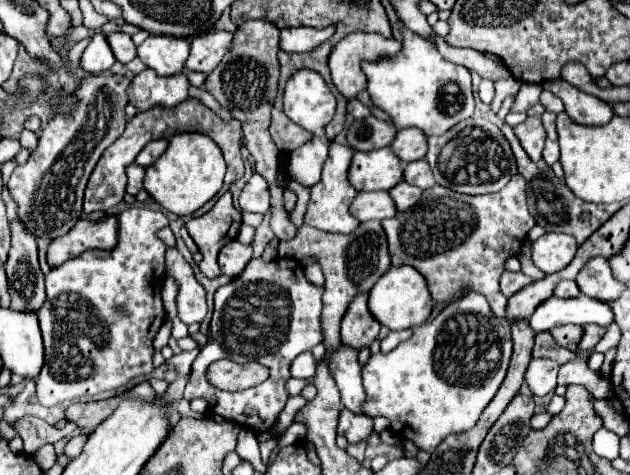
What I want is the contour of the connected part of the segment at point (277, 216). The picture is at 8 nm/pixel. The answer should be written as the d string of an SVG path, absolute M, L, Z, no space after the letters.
M247 20L243 26L237 28L229 52L223 56L221 64L205 78L205 90L215 96L215 100L231 112L235 120L243 126L245 146L255 160L255 170L267 178L271 184L271 230L277 238L287 240L293 238L297 228L287 220L287 210L283 208L283 188L275 182L277 164L277 146L269 136L269 122L271 122L271 106L277 94L277 78L279 78L279 28L267 20Z

